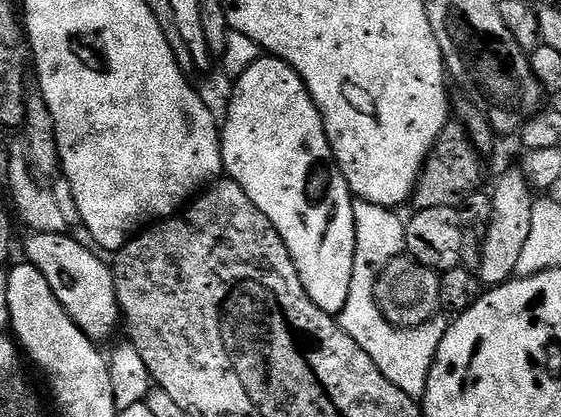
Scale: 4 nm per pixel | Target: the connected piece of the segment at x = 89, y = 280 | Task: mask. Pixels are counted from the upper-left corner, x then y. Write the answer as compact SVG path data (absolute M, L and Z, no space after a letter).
M46 231L26 234L24 258L41 270L43 277L47 277L47 285L51 285L55 297L83 334L94 341L102 341L119 327L119 306L113 273L110 264L104 263L96 250L88 251L79 240L69 235L72 234Z

